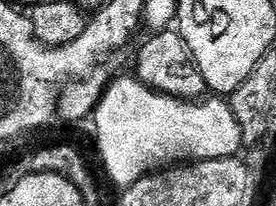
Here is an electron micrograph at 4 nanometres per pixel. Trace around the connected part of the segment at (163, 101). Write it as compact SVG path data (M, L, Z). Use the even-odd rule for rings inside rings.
M135 76L120 77L105 88L100 104L96 107L96 145L100 148L100 157L104 160L104 169L108 177L119 187L138 183L149 173L165 167L175 167L181 163L209 161L223 157L236 157L242 149L238 119L234 119L232 106L227 100L181 99L157 93L149 85L142 84Z

